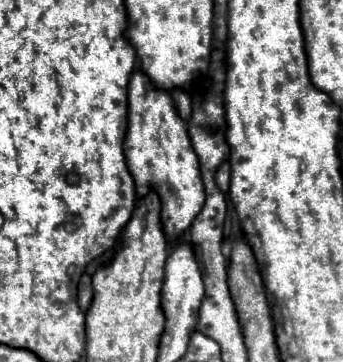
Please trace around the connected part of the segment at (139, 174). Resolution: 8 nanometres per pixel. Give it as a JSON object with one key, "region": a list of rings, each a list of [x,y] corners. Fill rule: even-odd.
{"region":[[[135,72],[129,80],[129,128],[123,152],[135,178],[137,196],[141,198],[149,192],[157,192],[161,196],[161,224],[165,236],[171,242],[183,238],[205,202],[199,162],[193,154],[185,122],[173,106],[171,94],[155,90],[143,72]]]}

